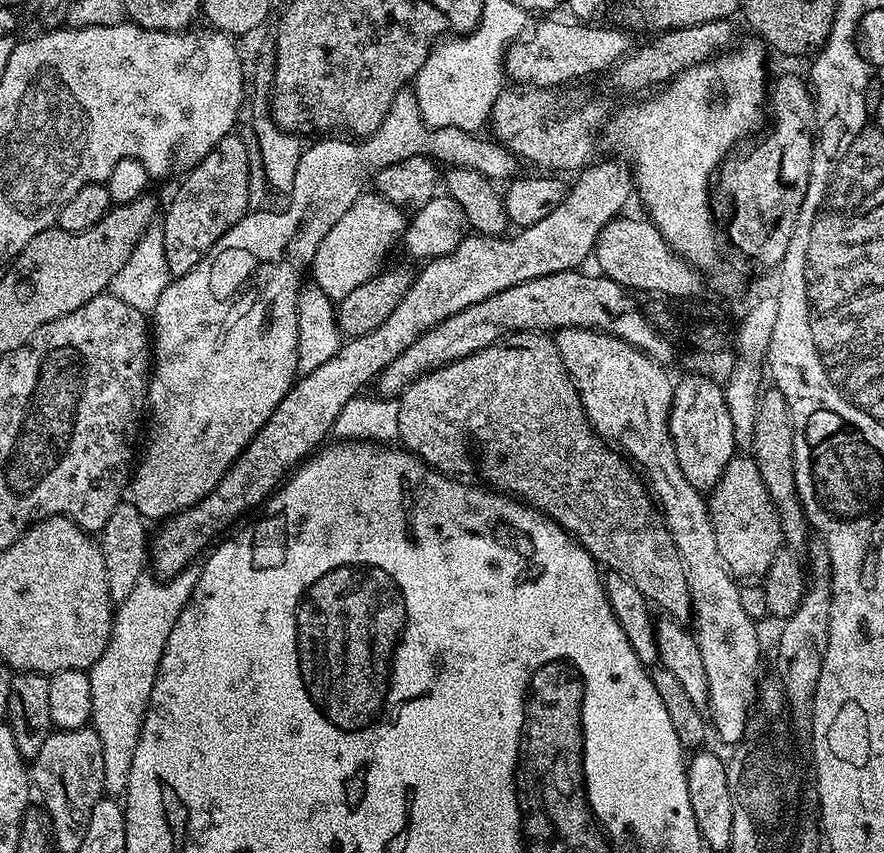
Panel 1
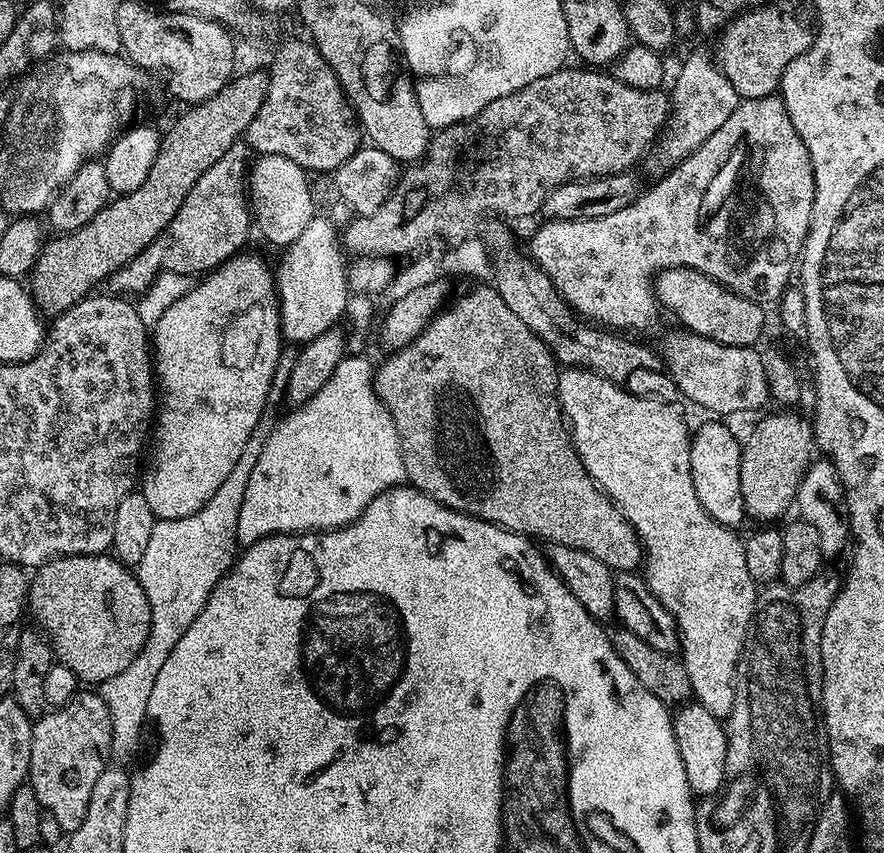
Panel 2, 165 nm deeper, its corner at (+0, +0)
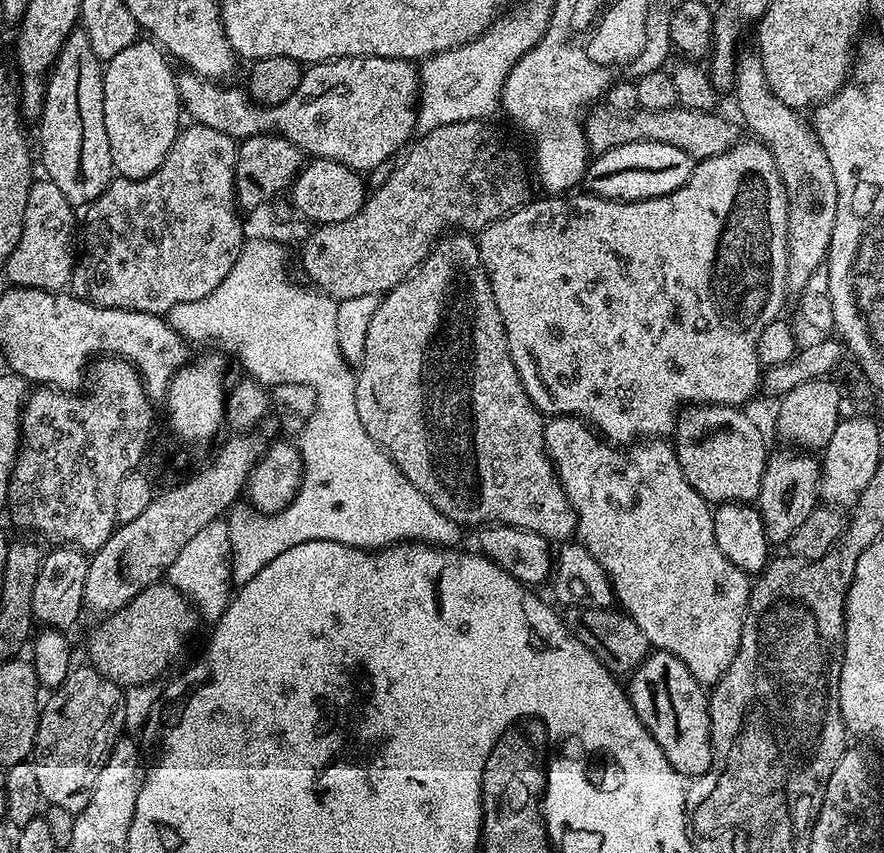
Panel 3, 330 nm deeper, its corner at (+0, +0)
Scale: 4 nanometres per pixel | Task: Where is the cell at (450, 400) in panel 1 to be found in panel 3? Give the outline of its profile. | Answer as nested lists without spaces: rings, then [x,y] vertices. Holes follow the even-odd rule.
[[[445,234],[441,236],[440,239],[432,245],[432,251],[429,252],[428,257],[418,265],[416,271],[411,272],[401,284],[394,286],[389,292],[383,293],[380,305],[377,306],[377,310],[374,311],[374,318],[371,319],[369,329],[366,331],[365,357],[362,358],[362,362],[356,372],[356,405],[358,406],[358,418],[362,418],[362,426],[366,426],[366,434],[370,434],[370,438],[374,438],[380,443],[380,447],[388,453],[388,457],[396,463],[400,473],[404,475],[413,486],[416,487],[416,489],[419,490],[438,511],[442,514],[446,514],[456,524],[461,526],[476,524],[475,526],[480,526],[483,525],[485,521],[487,521],[488,524],[505,524],[506,526],[514,526],[515,528],[521,528],[522,530],[530,530],[534,534],[545,536],[550,542],[568,542],[577,535],[578,521],[576,518],[576,511],[573,510],[572,503],[568,500],[566,490],[560,485],[560,477],[556,474],[556,466],[548,456],[544,446],[545,417],[536,409],[534,402],[526,394],[526,390],[520,381],[520,372],[516,368],[516,363],[510,358],[510,350],[508,349],[508,343],[506,342],[506,334],[504,333],[504,323],[498,314],[498,306],[494,302],[494,294],[492,293],[492,287],[490,286],[488,271],[485,270],[484,263],[480,257],[479,243],[477,243],[471,235]]]

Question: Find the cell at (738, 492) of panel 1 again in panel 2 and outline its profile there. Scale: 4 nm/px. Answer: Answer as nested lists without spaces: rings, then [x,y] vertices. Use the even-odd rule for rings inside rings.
[[[776,410],[773,416],[760,420],[752,428],[748,437],[743,437],[740,450],[740,478],[744,511],[756,522],[776,522],[787,508],[791,509],[796,502],[798,486],[802,482],[809,464],[813,463],[814,437],[812,434],[812,421],[807,415],[799,416],[796,410]]]

